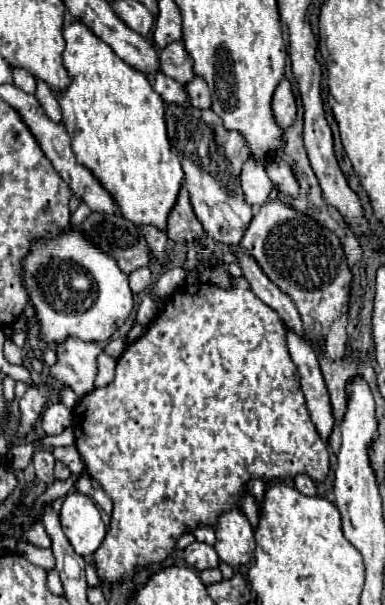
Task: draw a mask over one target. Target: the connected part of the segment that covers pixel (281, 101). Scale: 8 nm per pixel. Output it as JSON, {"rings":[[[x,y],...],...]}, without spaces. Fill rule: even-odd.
{"rings":[[[286,78],[278,84],[278,88],[274,92],[272,110],[274,110],[276,122],[280,124],[280,128],[292,126],[292,122],[296,118],[296,112],[298,112],[298,106],[296,106],[296,96],[292,92],[292,84]]]}

